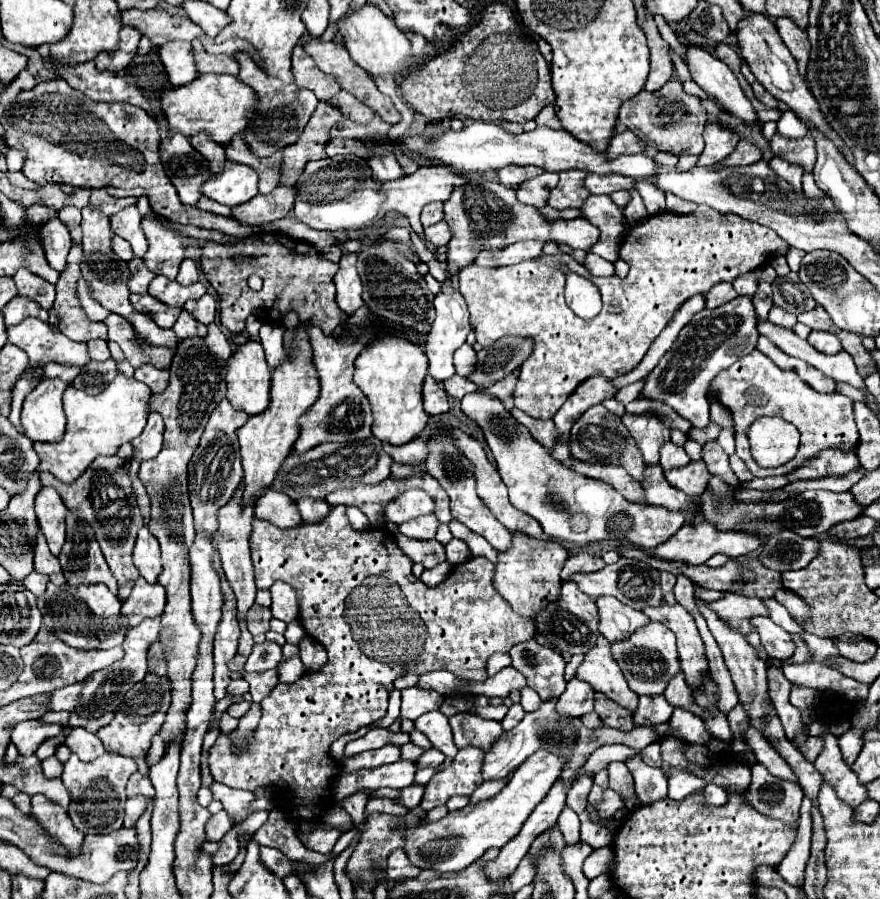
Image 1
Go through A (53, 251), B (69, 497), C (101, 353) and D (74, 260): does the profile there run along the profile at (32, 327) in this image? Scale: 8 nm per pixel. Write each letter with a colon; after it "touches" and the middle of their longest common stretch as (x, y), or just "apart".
A: apart
B: apart
C: touches (88, 352)
D: touches (69, 337)

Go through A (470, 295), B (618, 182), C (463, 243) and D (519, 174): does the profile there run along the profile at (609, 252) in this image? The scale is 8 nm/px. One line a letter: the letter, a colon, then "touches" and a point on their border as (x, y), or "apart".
A: touches (620, 242)
B: touches (599, 194)
C: touches (596, 227)
D: apart

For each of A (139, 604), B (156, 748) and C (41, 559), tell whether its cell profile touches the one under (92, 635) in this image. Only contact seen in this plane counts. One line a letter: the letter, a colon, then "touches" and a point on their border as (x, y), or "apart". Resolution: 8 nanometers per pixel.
A: touches (124, 614)
B: apart
C: touches (57, 583)

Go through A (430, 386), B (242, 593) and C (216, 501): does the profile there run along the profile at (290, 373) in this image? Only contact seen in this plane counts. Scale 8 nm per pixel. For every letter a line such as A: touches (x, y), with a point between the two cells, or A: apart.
A: apart
B: touches (242, 496)
C: touches (239, 450)

